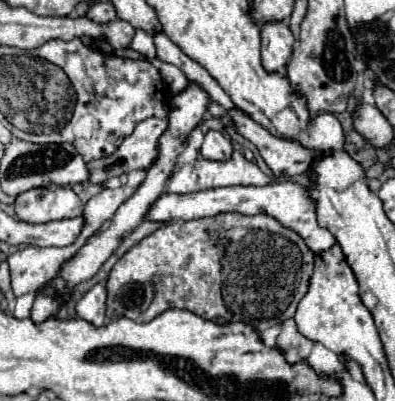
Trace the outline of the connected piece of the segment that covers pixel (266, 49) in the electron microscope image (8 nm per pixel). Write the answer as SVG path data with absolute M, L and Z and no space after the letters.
M267 22L261 28L261 60L267 72L279 72L287 66L293 52L293 34L283 22Z

